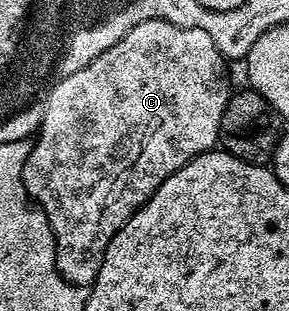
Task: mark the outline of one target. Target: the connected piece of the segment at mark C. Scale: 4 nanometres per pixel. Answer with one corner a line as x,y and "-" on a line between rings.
148,19
132,27
118,43
101,52
100,56
92,60
87,67
72,72
51,89
45,99
46,107
43,110
42,122
39,123
36,137
33,139
34,146
32,142
26,152
26,162
22,165
22,188
31,203
46,213
54,233
56,268
72,284
83,288
89,287
100,272
100,264
104,260
104,252
112,236
116,236
116,232
124,228
126,221
158,191
160,184
164,184
168,176
184,168
184,164
188,164
196,156
205,154
206,151
213,150
219,145
218,129
222,123
222,110
226,107
228,97
227,91
222,91
222,86
218,83
218,77
222,74
222,64
224,57
212,42
212,37
208,36
208,32
200,31
198,28
177,27
176,24
168,23
164,19

